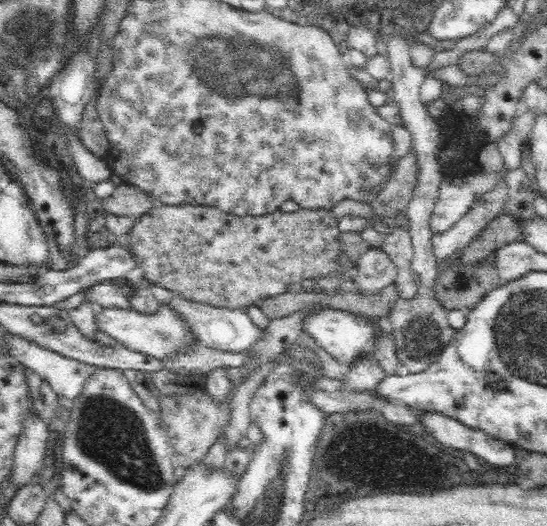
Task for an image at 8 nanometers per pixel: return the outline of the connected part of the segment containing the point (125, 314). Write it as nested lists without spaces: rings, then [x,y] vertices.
[[[168,288],[170,296],[162,300],[154,312],[146,314],[134,309],[102,309],[96,313],[95,319],[97,327],[102,329],[119,343],[126,346],[129,350],[140,352],[159,360],[168,361],[168,359],[179,359],[182,355],[189,355],[196,349],[198,343],[198,334],[190,321],[179,312],[174,305],[173,295],[178,294]]]

